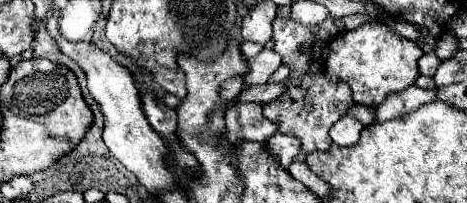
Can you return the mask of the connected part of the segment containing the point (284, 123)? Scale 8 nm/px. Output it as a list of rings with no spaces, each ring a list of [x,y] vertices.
[[[324,72],[308,84],[308,88],[292,88],[288,96],[282,96],[280,100],[264,106],[264,116],[272,122],[280,124],[282,134],[294,134],[302,140],[302,150],[328,150],[332,144],[332,138],[328,136],[328,130],[338,122],[338,118],[346,112],[348,106],[352,106],[350,88],[348,84],[332,84]]]

